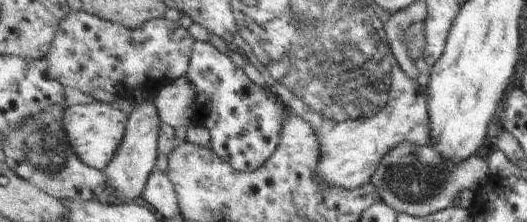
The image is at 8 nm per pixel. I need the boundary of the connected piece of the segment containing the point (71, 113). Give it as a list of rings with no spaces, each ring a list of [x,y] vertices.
[[[93,102],[90,104],[69,105],[63,112],[63,126],[69,136],[71,148],[75,154],[87,163],[87,166],[104,171],[114,160],[125,137],[130,115],[121,112],[113,104]]]

